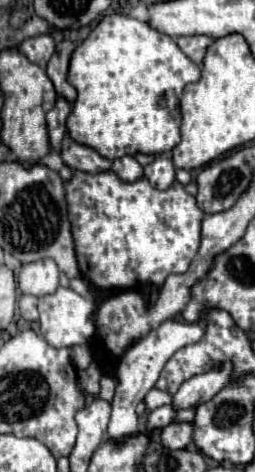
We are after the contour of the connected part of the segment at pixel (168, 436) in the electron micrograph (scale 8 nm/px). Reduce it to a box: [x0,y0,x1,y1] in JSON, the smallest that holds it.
[161,423,193,449]

